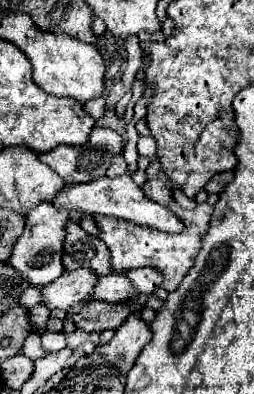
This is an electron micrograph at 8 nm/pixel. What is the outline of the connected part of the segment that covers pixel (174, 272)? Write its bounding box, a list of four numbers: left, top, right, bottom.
[96,179,212,291]

